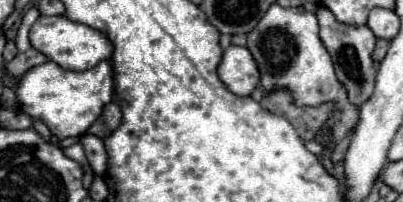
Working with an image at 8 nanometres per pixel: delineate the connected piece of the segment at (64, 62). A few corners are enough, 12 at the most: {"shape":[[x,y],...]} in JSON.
{"shape":[[40,16],[30,44],[64,70],[110,60],[102,32]]}

